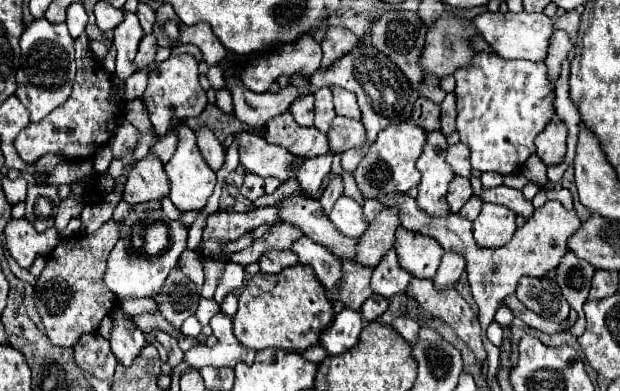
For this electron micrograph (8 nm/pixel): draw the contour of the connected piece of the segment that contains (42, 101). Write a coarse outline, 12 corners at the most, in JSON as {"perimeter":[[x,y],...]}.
{"perimeter":[[34,19],[20,37],[16,97],[32,121],[72,89],[66,23]]}

